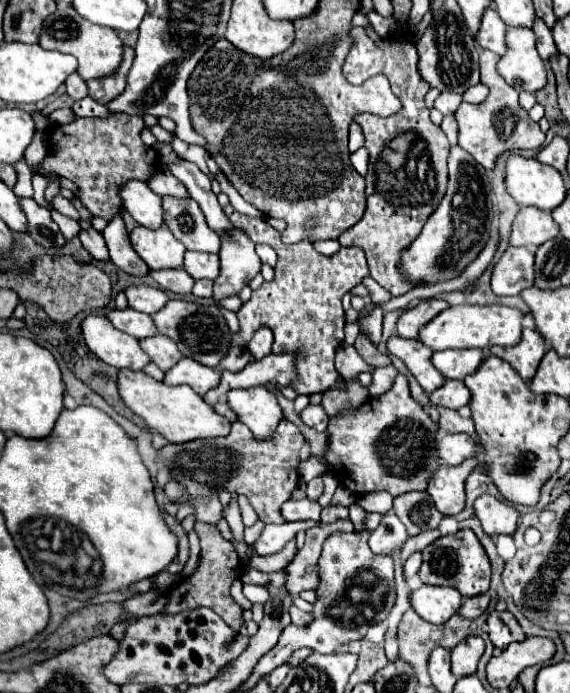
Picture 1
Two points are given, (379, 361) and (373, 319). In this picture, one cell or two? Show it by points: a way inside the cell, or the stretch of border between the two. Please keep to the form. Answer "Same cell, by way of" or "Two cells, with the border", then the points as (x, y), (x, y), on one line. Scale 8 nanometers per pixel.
Two cells, with the border (360, 334), (365, 334), (371, 340), (371, 343), (376, 344)

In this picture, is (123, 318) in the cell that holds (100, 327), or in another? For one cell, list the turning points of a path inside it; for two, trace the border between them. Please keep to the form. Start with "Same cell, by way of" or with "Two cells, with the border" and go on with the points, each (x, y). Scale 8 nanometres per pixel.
Two cells, with the border (106, 316), (117, 329), (139, 340)

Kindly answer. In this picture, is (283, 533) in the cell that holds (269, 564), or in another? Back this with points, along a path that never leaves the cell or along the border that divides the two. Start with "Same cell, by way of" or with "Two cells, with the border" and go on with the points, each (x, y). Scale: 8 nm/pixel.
Two cells, with the border (254, 546), (254, 551), (256, 552), (256, 555), (259, 557), (264, 557), (282, 551), (292, 540), (295, 540)

